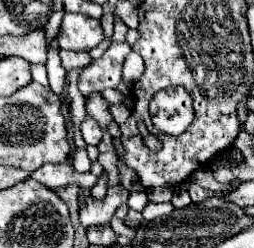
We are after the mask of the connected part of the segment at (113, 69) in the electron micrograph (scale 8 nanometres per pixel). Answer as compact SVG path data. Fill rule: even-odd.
M127 42L111 44L99 60L85 66L77 80L81 94L89 96L91 92L103 92L107 88L117 88L119 82L123 80L121 68L123 68L123 60L129 52L131 52L131 46Z

